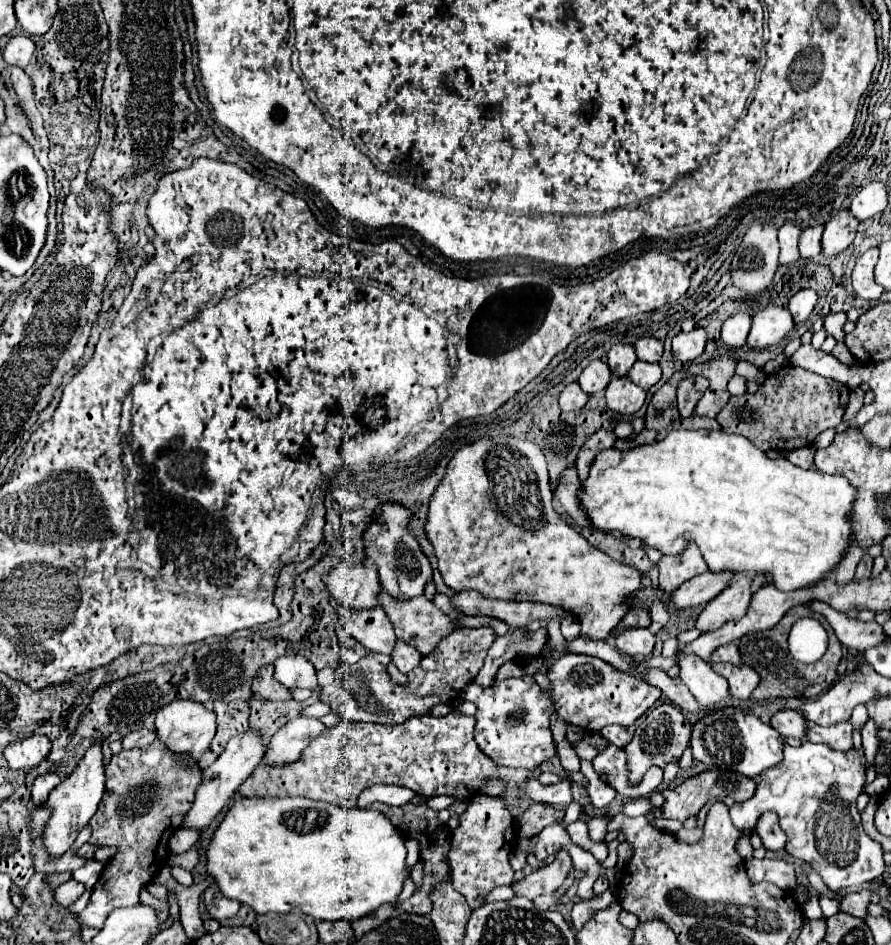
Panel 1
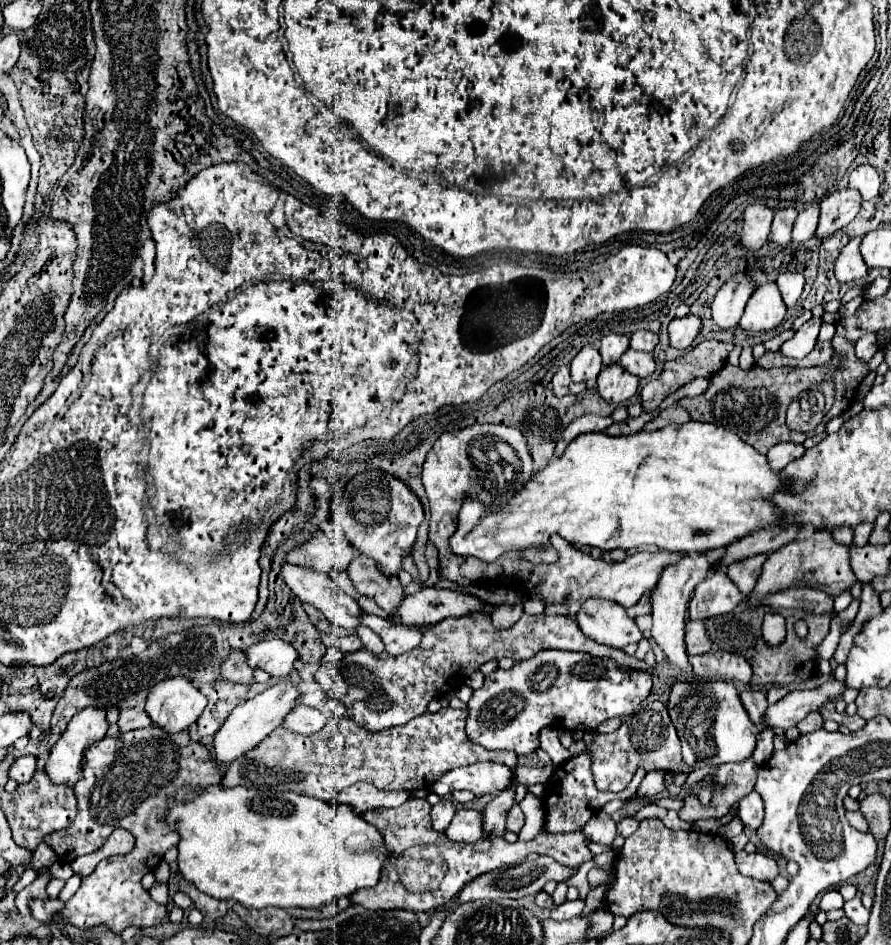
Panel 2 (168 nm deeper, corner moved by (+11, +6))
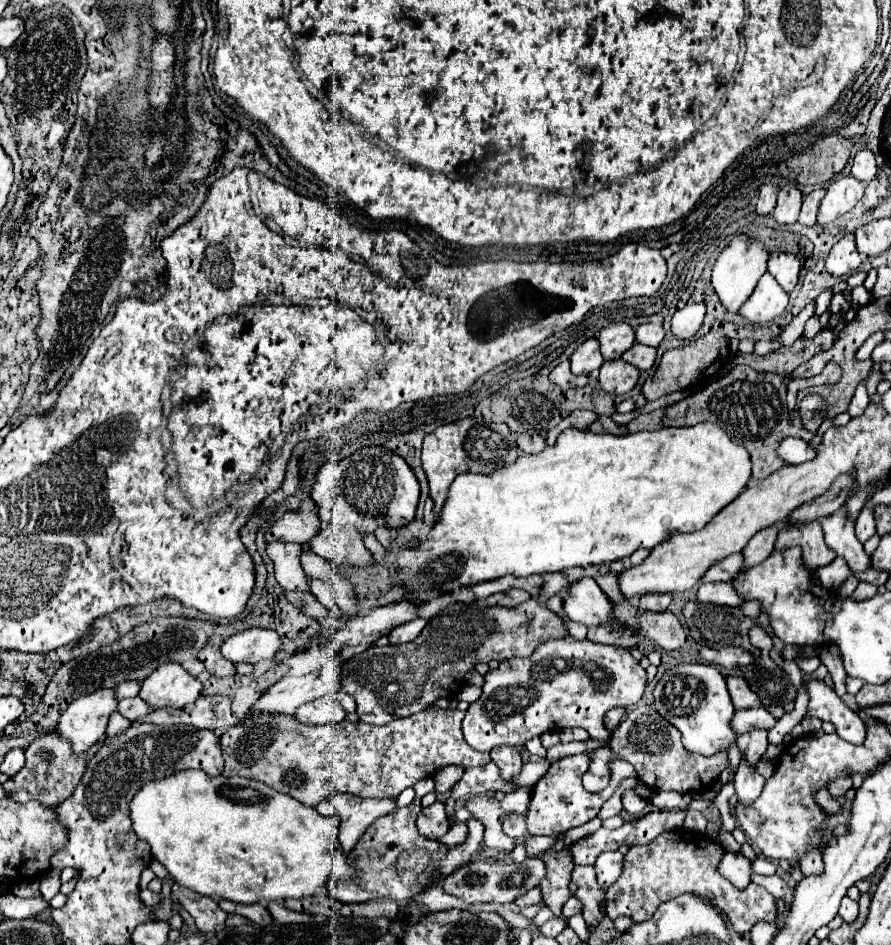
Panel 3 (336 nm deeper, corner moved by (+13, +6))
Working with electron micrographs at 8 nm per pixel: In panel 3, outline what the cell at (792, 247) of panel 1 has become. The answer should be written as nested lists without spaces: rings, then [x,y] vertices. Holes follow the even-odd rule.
[[[791,184],[781,188],[779,198],[777,198],[777,206],[773,210],[773,218],[777,220],[777,224],[793,224],[793,222],[797,222],[801,202],[803,202],[803,196],[801,196],[799,188],[795,188]]]

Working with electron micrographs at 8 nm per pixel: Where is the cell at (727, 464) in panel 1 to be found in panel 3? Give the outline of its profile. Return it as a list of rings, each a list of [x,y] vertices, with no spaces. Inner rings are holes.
[[[701,422],[695,426],[683,426],[683,428],[659,428],[653,432],[637,432],[637,434],[627,434],[627,436],[611,436],[611,434],[593,434],[593,432],[583,432],[569,428],[565,430],[555,446],[547,446],[543,452],[535,456],[519,456],[513,466],[505,466],[501,470],[495,470],[491,476],[483,474],[459,474],[447,494],[447,502],[443,506],[441,518],[435,522],[433,530],[429,532],[427,542],[423,548],[405,548],[401,550],[397,558],[397,566],[401,568],[399,574],[399,584],[411,586],[411,600],[431,600],[433,596],[451,592],[461,586],[473,586],[485,580],[495,580],[505,574],[513,576],[531,576],[531,574],[545,574],[545,572],[563,572],[573,566],[587,566],[587,564],[603,564],[603,562],[613,562],[621,560],[625,556],[631,556],[637,548],[655,548],[659,542],[663,542],[665,532],[669,530],[681,530],[681,532],[695,532],[701,530],[711,522],[711,518],[727,506],[729,500],[735,500],[743,488],[745,482],[751,478],[751,456],[749,452],[735,444],[717,424],[713,422]]]

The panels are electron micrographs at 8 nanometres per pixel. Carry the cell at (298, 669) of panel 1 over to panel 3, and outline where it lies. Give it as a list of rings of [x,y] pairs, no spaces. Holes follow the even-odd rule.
[[[251,628],[227,638],[221,652],[231,662],[257,664],[259,660],[273,660],[281,650],[281,638],[273,630]]]

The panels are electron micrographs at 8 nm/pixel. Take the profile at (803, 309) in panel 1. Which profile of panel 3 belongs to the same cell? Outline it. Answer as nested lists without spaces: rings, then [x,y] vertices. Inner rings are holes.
[[[777,252],[777,254],[771,254],[769,258],[769,272],[775,276],[777,284],[787,292],[791,294],[797,286],[797,280],[799,280],[799,260],[791,254],[783,254],[783,252]]]

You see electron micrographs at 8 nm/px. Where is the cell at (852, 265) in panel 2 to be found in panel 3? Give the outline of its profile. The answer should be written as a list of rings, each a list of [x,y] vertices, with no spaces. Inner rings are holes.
[[[845,234],[829,252],[827,256],[827,270],[835,278],[847,276],[861,266],[861,254],[855,248],[855,236]]]

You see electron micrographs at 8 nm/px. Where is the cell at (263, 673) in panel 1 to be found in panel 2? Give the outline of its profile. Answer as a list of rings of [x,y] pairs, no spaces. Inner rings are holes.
[[[233,652],[227,656],[225,664],[221,664],[221,676],[225,680],[237,682],[237,684],[251,684],[253,682],[253,670],[249,668],[243,652]]]

